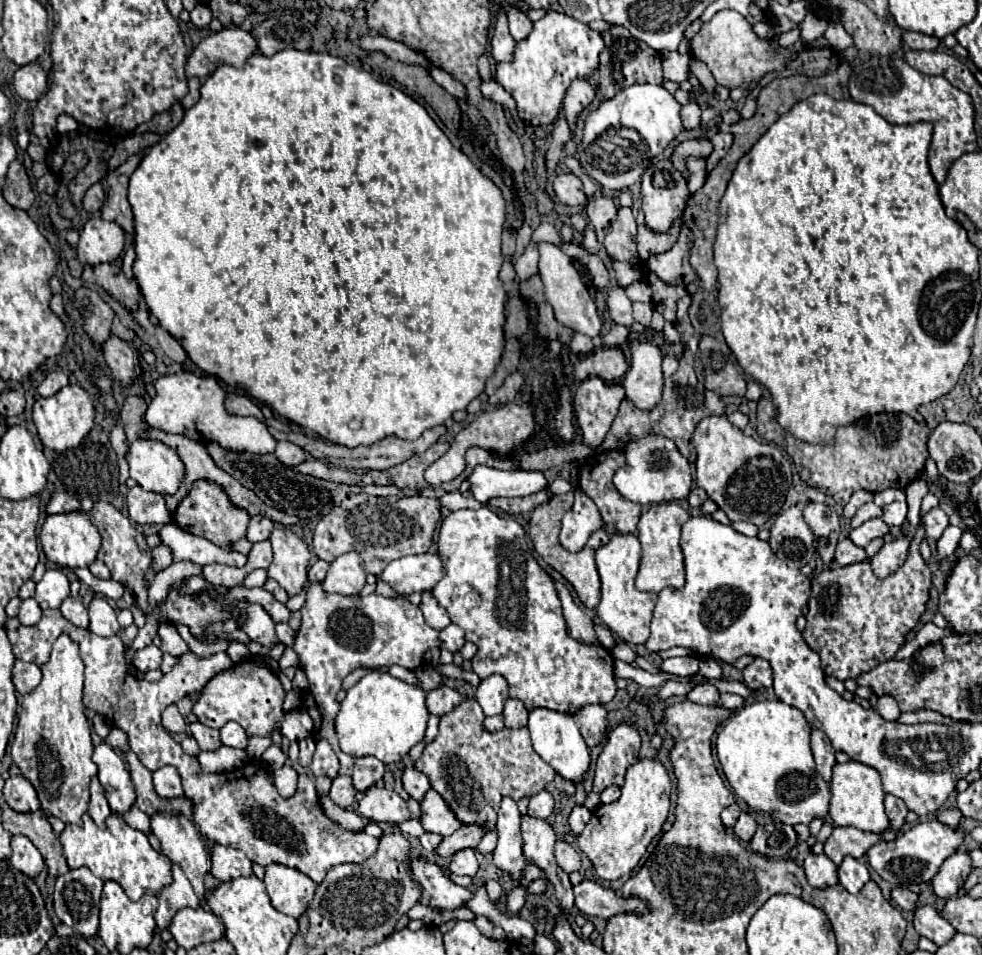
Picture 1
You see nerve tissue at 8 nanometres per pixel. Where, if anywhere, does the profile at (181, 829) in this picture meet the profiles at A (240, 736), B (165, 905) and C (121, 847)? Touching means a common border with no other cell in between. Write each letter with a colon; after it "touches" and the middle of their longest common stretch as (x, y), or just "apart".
A: apart
B: touches (189, 881)
C: touches (167, 856)

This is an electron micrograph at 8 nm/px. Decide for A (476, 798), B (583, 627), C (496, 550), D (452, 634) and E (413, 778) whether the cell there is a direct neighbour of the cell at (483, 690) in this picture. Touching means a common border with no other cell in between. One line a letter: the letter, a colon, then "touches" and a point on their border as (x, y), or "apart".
A: touches (479, 705)
B: apart
C: touches (503, 677)
D: apart
E: apart

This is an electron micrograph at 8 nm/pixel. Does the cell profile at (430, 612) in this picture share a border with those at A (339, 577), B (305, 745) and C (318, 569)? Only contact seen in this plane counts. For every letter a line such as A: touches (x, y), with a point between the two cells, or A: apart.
A: apart
B: apart
C: apart

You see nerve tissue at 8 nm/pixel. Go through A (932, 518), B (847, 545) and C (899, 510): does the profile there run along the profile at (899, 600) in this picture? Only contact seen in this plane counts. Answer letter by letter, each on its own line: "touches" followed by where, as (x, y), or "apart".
A: touches (922, 525)
B: touches (850, 564)
C: touches (907, 510)

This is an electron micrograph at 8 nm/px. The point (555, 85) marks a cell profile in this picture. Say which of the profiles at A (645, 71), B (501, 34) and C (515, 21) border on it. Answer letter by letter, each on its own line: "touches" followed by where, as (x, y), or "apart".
A: touches (603, 50)
B: touches (513, 56)
C: touches (528, 35)

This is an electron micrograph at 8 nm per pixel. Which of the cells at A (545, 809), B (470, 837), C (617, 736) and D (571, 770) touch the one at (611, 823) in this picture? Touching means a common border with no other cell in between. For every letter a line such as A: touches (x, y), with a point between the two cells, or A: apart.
A: apart
B: apart
C: touches (628, 769)
D: apart

